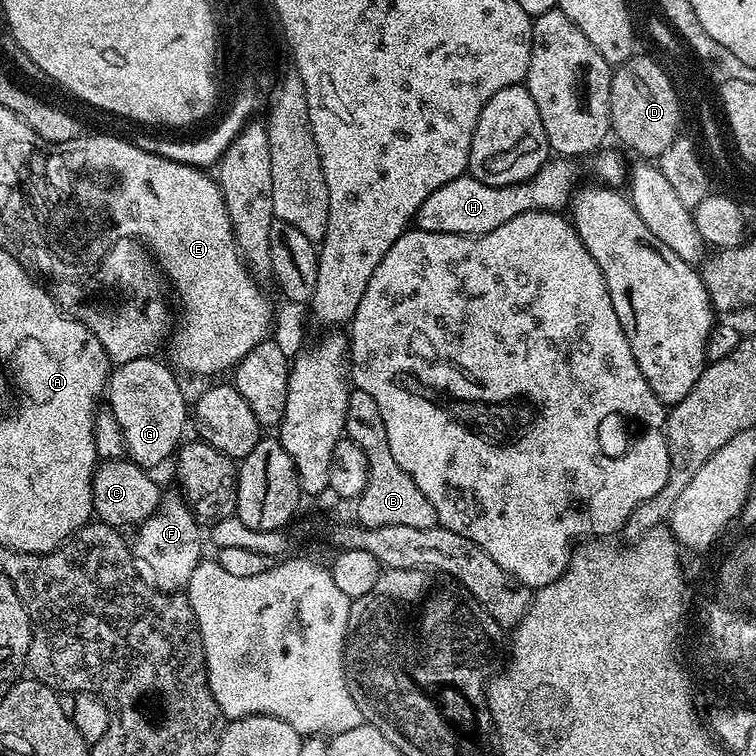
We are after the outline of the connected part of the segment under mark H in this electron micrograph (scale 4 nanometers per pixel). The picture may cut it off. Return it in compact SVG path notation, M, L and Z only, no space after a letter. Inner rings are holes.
M552 158L526 182L511 184L502 188L486 186L486 182L478 182L471 174L454 178L454 182L446 182L446 186L438 186L426 202L417 210L414 224L421 232L441 232L442 234L458 234L459 236L481 236L490 230L498 230L510 218L518 218L518 214L530 211L560 212L569 207L570 201L577 191L576 168L571 159Z

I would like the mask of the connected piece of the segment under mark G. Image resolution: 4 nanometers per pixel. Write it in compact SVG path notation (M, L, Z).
M146 355L115 365L106 389L106 404L114 418L118 418L127 459L149 470L179 449L185 439L184 423L190 420L190 404L184 401L184 392L176 381L177 373L167 363L152 359L151 355Z

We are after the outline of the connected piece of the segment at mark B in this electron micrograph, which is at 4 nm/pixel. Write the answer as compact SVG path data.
M355 390L348 393L346 406L346 422L344 423L344 436L359 446L362 454L366 454L368 463L368 477L366 490L355 501L355 519L366 528L378 526L415 526L417 530L437 527L436 511L430 506L430 498L414 486L414 478L398 466L394 454L390 454L390 441L386 439L386 426L382 422L382 414L374 403L370 394Z

